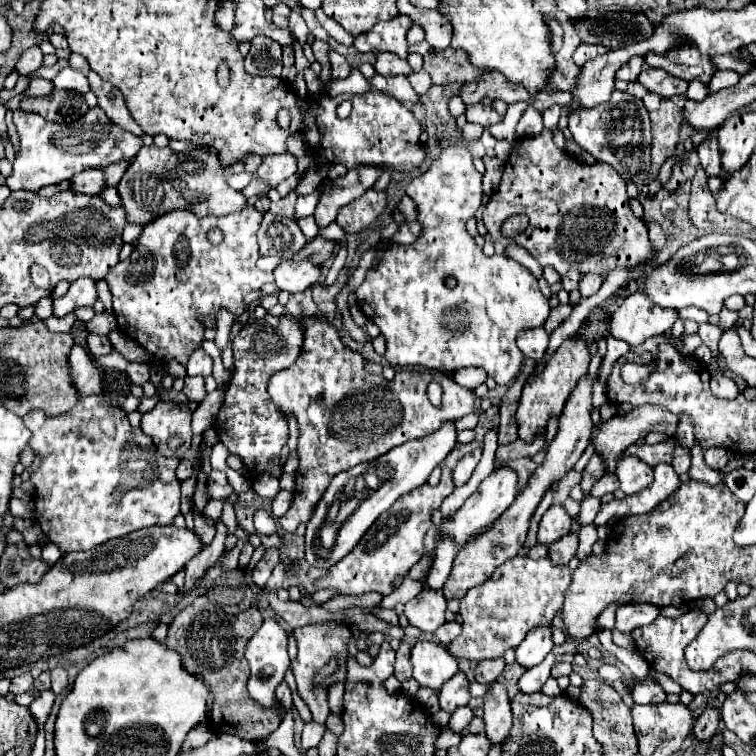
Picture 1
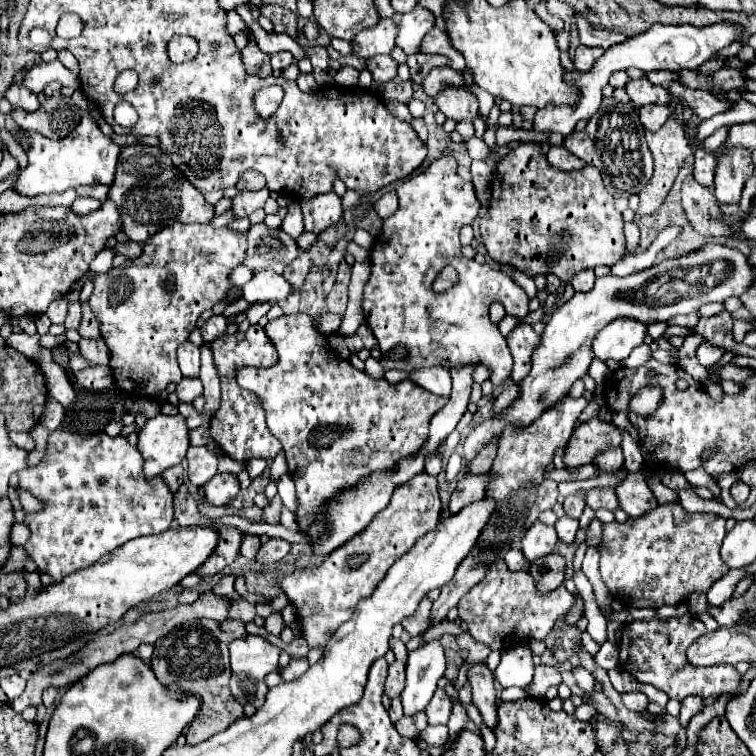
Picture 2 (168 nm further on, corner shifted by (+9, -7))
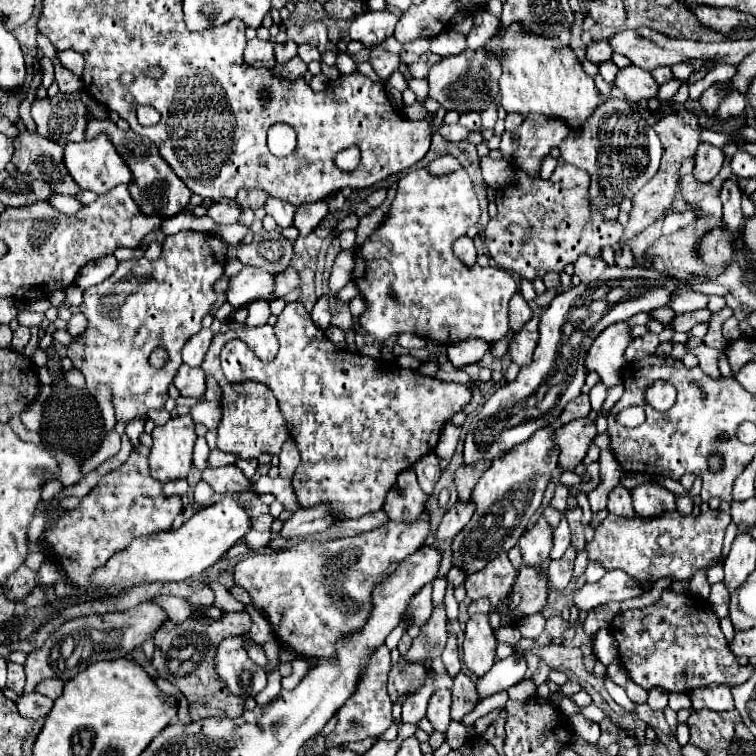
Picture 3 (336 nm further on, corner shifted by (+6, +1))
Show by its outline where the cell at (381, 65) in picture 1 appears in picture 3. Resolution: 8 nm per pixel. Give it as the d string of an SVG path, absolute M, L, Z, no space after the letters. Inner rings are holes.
M377 47L377 49L371 49L369 63L373 65L373 69L375 69L375 73L379 75L379 79L385 83L385 81L391 77L391 73L397 71L401 59L399 59L399 55L389 53L389 51Z

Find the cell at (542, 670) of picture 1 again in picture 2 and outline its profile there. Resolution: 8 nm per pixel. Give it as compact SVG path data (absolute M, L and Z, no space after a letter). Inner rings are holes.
M528 685L528 687L522 687L522 689L516 689L516 687L502 689L500 699L502 699L502 701L520 701L520 699L526 699L526 697L530 697L530 695L528 695L528 689L530 689L530 685Z

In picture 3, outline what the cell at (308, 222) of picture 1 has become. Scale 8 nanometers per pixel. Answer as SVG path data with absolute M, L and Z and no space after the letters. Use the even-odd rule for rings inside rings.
M267 199L265 203L265 213L269 217L275 219L275 223L285 229L293 225L293 215L295 215L295 207L289 205L287 201L279 201L279 199Z

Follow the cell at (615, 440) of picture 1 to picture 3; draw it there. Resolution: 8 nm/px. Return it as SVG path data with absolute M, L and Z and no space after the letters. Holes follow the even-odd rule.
M577 419L557 429L553 433L553 443L559 447L559 467L573 471L583 461L595 435L595 423L587 419Z

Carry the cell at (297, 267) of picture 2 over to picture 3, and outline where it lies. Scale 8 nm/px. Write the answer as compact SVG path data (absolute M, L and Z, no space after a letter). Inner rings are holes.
M289 267L285 273L281 273L281 275L275 277L275 291L273 291L273 295L277 299L281 299L287 293L291 293L293 289L297 289L297 285L299 285L299 275Z

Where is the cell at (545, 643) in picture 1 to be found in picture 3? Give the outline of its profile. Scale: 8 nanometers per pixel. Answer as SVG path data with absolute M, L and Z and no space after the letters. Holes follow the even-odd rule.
M515 651L511 657L495 661L495 665L489 669L489 673L485 673L485 677L481 677L481 681L475 681L477 695L481 699L485 699L495 693L507 691L511 685L517 685L523 679L525 671L527 671L525 659Z

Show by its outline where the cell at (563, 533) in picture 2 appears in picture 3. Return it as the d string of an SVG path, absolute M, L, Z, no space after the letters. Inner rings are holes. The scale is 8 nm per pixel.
M561 519L559 527L553 531L553 547L551 547L551 559L561 559L571 543L571 531L565 519Z

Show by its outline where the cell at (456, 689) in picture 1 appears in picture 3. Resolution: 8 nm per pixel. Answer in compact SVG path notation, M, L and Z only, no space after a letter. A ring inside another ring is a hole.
M437 689L431 695L429 707L427 707L427 719L431 721L435 731L441 731L441 733L447 731L447 727L451 723L449 707L451 707L451 693L449 693L449 689Z

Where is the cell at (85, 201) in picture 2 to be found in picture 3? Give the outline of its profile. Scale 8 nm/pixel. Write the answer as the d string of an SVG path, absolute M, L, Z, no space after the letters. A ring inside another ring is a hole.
M55 195L49 199L49 203L63 215L73 215L81 209L81 203L73 201L73 197L67 197L67 195Z

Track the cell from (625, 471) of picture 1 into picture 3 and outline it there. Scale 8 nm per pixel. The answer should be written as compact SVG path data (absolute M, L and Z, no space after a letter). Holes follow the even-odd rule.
M643 483L631 489L633 505L639 517L653 519L667 511L677 511L675 495L657 483Z

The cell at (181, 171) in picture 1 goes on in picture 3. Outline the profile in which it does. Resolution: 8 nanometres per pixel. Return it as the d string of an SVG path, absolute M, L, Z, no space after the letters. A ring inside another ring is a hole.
M81 93L81 101L85 101L85 113L87 113L85 117L89 121L89 125L85 127L85 139L95 139L101 133L105 133L111 139L111 143L115 145L121 159L133 171L133 181L129 183L129 191L131 191L131 197L135 199L135 203L141 207L141 211L147 213L147 215L163 215L163 217L177 215L181 211L181 207L189 203L191 193L189 193L187 185L173 173L173 169L169 169L167 161L159 155L157 147L149 139L133 133L131 129L121 131L109 117L107 119L97 119L89 111L89 95L87 93Z

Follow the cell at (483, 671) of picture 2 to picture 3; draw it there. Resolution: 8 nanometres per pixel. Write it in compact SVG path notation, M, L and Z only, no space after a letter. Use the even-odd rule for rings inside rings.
M477 613L467 621L463 639L463 659L475 677L483 677L495 663L497 639L489 625L489 615Z

